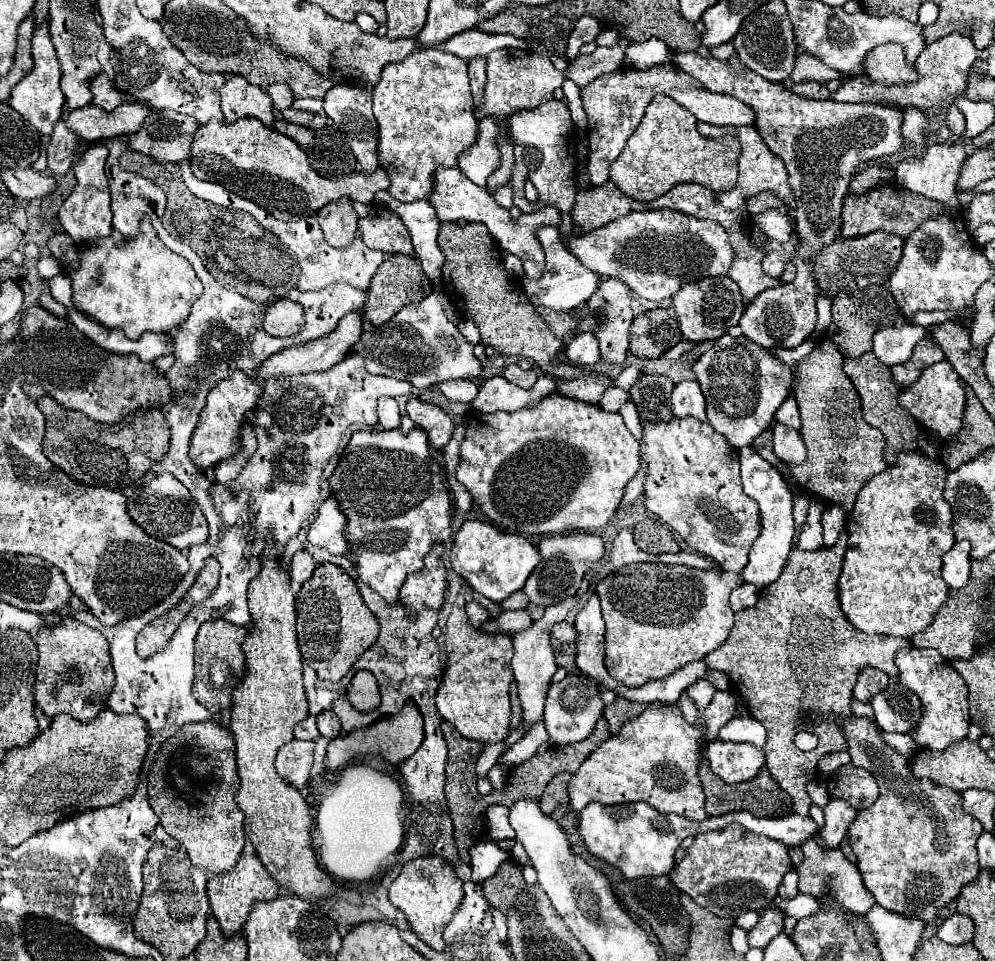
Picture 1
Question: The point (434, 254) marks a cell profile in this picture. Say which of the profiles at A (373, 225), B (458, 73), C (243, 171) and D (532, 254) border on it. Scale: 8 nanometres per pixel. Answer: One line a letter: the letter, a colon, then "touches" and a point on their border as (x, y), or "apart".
A: touches (402, 223)
B: touches (403, 201)
C: touches (376, 192)
D: touches (434, 209)

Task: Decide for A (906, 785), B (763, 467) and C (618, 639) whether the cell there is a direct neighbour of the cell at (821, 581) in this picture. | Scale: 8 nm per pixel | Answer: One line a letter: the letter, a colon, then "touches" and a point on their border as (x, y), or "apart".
A: touches (835, 723)
B: touches (781, 571)
C: touches (724, 640)

